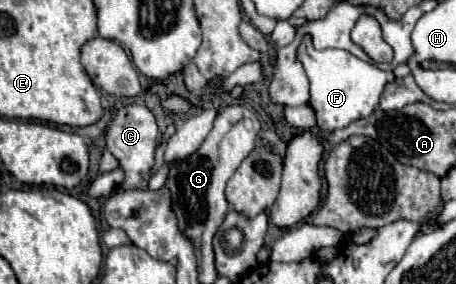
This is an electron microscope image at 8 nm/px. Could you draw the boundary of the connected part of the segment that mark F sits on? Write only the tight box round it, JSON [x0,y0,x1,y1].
[299,39,393,131]

